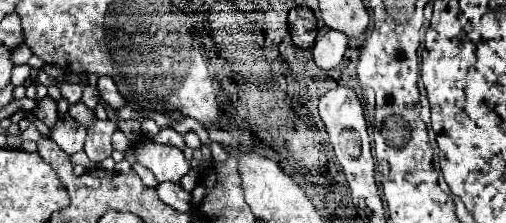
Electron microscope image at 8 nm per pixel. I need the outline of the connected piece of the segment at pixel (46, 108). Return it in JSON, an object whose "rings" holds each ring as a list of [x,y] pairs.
{"rings":[[[50,97],[38,99],[38,103],[36,103],[36,107],[32,109],[32,113],[34,113],[34,117],[36,117],[36,119],[40,119],[40,121],[42,121],[44,125],[48,125],[48,127],[56,125],[56,121],[58,121],[56,101],[54,101],[54,99],[50,99]]]}

